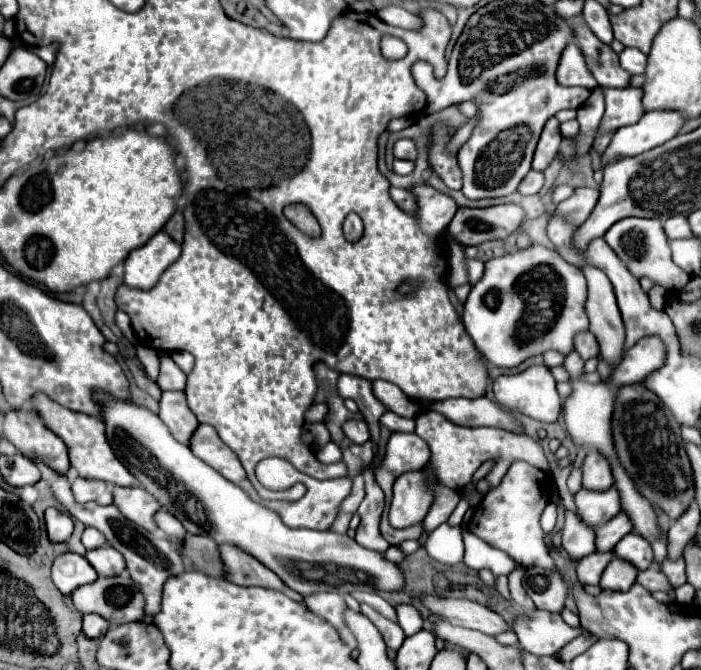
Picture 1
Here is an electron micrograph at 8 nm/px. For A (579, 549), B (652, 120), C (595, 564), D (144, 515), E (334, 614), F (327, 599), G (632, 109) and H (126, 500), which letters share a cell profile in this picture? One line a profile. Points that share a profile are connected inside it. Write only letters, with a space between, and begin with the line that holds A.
A
B
C
D H
E F
G

